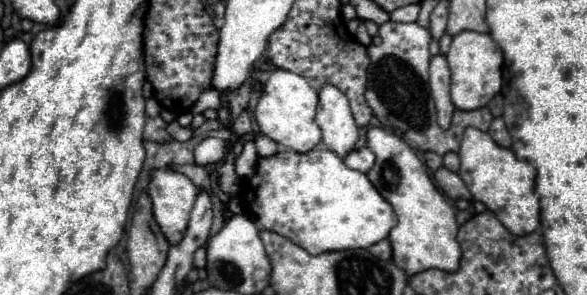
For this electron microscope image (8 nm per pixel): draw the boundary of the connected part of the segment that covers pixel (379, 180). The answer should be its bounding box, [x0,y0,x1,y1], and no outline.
[366,128,462,276]

